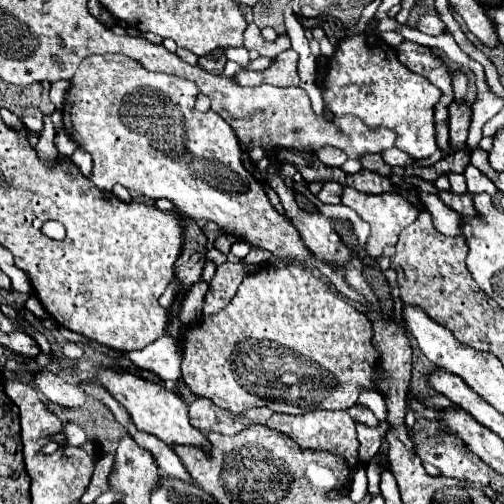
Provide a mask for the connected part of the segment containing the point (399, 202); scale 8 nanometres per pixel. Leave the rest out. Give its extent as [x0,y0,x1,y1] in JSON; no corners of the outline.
[342,188,420,258]

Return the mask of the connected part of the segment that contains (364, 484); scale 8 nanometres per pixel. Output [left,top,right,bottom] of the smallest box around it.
[349,466,368,503]

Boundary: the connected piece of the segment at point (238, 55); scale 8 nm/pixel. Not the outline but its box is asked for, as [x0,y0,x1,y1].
[224,46,250,66]

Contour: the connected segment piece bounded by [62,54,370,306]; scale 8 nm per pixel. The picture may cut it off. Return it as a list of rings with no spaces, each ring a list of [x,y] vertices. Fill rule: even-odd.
[[[102,54],[84,58],[72,78],[72,88],[66,96],[68,106],[62,110],[62,122],[66,134],[70,134],[80,148],[92,154],[94,168],[90,174],[90,182],[106,192],[110,192],[114,184],[122,184],[124,188],[130,188],[132,192],[144,194],[148,198],[166,198],[176,206],[176,210],[184,212],[186,216],[194,220],[214,222],[224,234],[232,234],[256,250],[270,252],[278,260],[290,260],[292,264],[298,264],[306,270],[320,272],[340,294],[370,306],[366,296],[346,282],[344,270],[332,262],[314,258],[314,252],[306,248],[290,218],[276,212],[266,196],[264,186],[242,166],[240,144],[234,130],[218,114],[198,112],[194,108],[196,94],[198,88],[192,80],[162,72],[150,72],[144,66],[138,66],[134,58],[126,58],[124,54]],[[80,74],[90,76],[86,80],[80,80]]]

